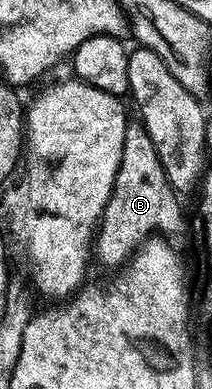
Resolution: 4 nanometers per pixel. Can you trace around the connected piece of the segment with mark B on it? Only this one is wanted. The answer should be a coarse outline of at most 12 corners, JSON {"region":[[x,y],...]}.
{"region":[[145,129],[123,159],[95,234],[96,264],[124,266],[185,213]]}

